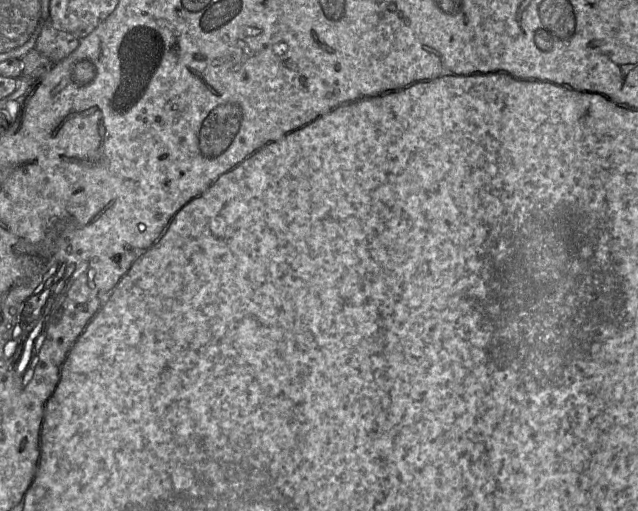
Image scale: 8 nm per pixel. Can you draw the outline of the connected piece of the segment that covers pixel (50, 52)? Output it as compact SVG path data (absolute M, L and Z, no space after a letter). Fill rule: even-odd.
M48 19L42 26L35 49L56 64L70 55L78 47L79 42L80 39L57 29Z

